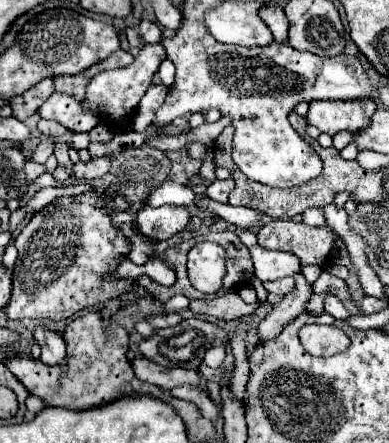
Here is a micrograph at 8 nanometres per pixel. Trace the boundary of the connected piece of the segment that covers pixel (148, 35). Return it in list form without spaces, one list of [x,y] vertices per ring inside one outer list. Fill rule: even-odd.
[[[143,19],[141,25],[139,25],[139,37],[141,37],[141,41],[143,41],[145,45],[159,43],[159,41],[161,41],[161,29],[159,29],[157,23]]]

